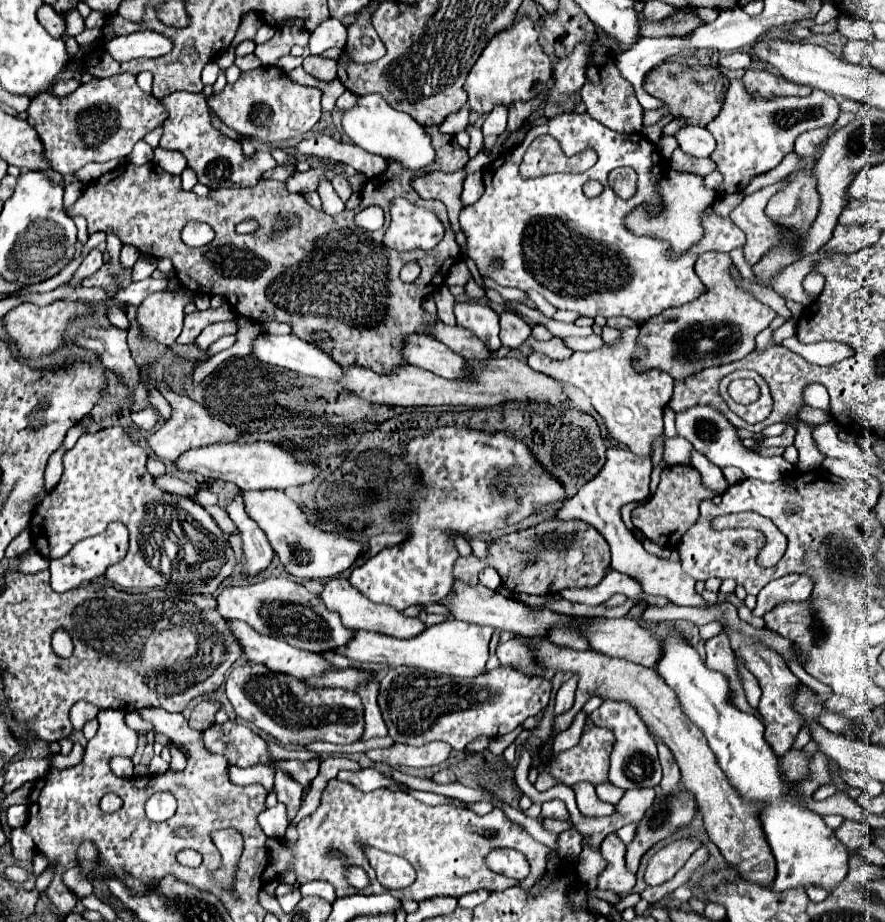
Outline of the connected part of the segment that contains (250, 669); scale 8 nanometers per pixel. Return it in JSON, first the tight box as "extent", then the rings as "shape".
{"extent":[224,664,364,744],"shape":[[[264,664],[236,666],[224,688],[236,714],[274,736],[280,744],[310,744],[316,740],[352,744],[364,734],[364,706],[358,692],[342,688],[312,688],[304,680],[272,672]]]}

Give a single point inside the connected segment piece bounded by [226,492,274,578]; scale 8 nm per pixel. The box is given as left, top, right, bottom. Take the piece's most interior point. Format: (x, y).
(258, 553)

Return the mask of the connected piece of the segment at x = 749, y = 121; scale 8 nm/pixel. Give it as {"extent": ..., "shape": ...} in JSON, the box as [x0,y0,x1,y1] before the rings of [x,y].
{"extent":[708,78,838,196],"shape":[[[734,78],[728,86],[720,118],[708,124],[708,130],[716,140],[716,150],[710,154],[710,158],[716,164],[716,172],[722,174],[722,184],[714,188],[716,196],[744,192],[754,176],[766,174],[794,150],[794,140],[802,132],[824,124],[834,124],[838,114],[838,102],[826,92],[812,90],[810,96],[776,96],[766,100],[748,94],[742,78]]]}

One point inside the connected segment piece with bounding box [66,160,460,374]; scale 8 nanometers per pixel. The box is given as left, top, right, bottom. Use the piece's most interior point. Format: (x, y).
(309, 278)

